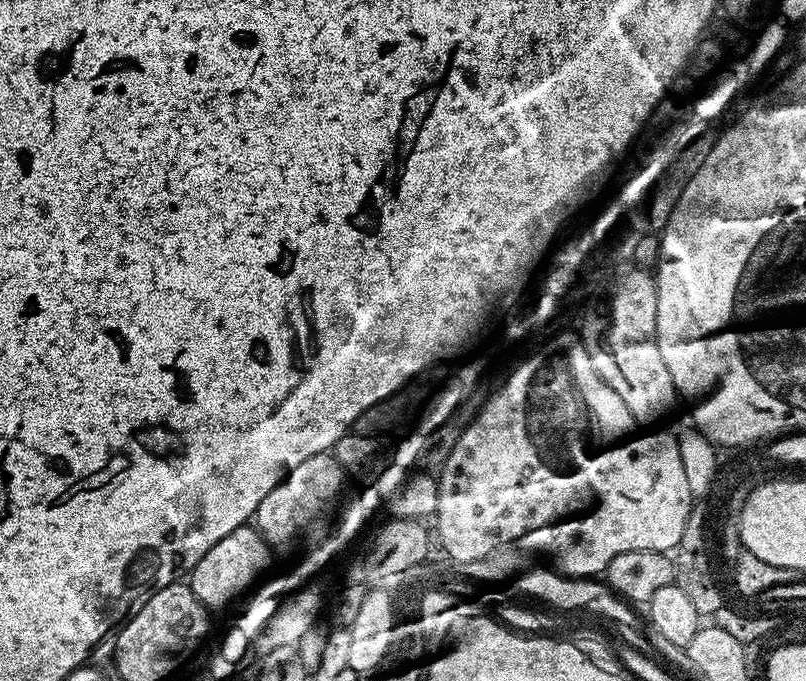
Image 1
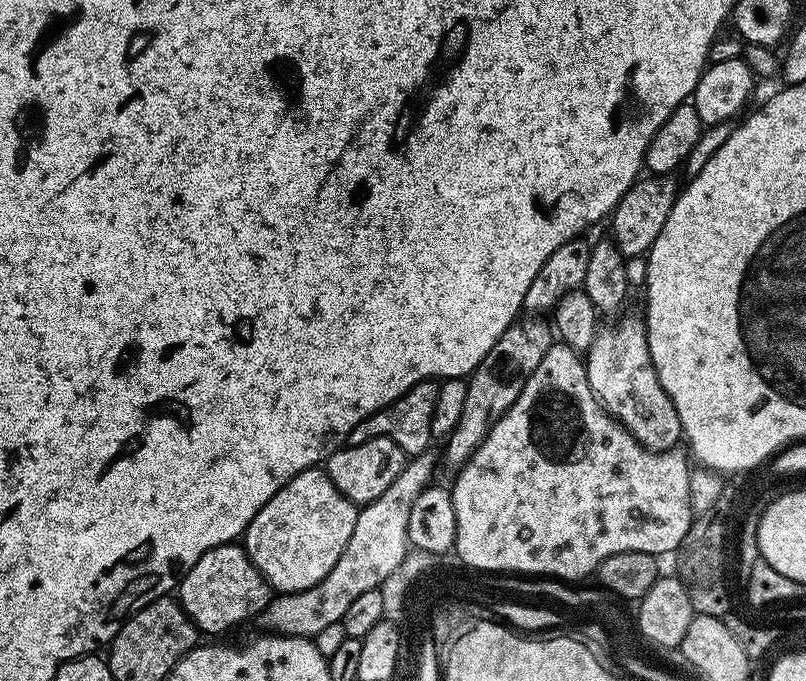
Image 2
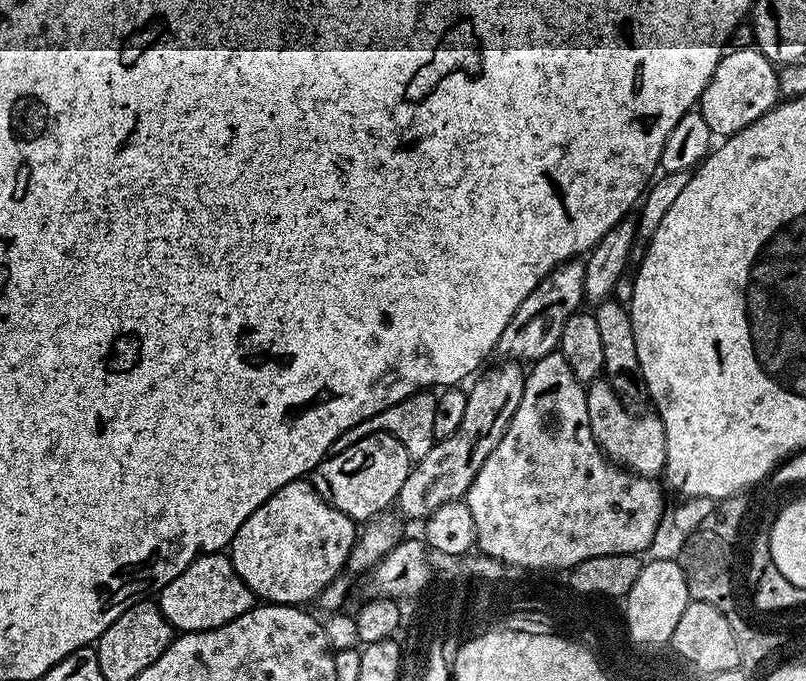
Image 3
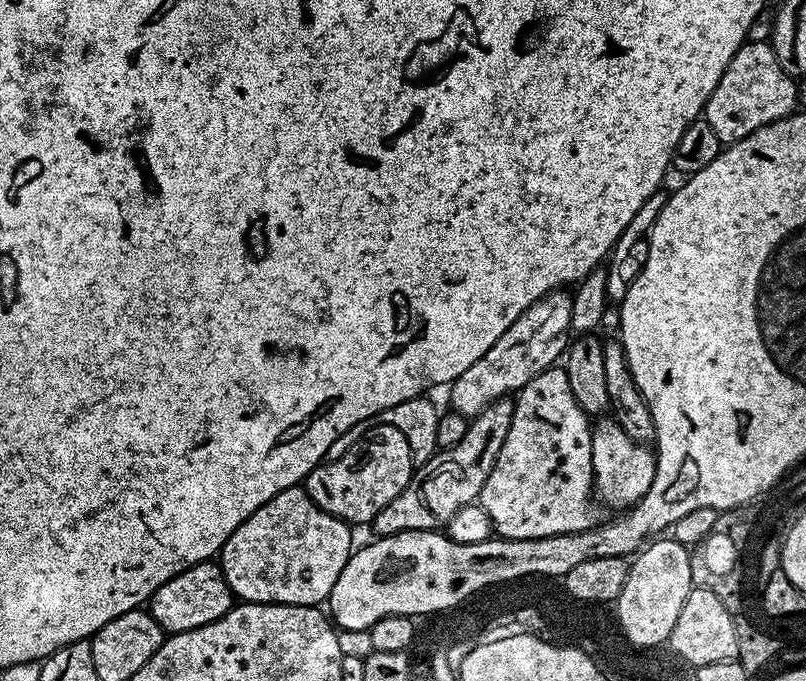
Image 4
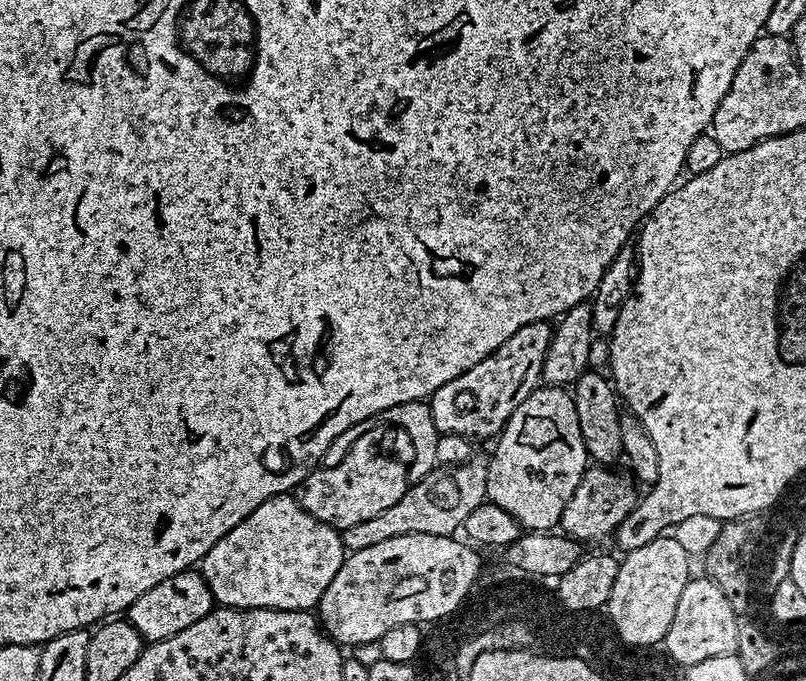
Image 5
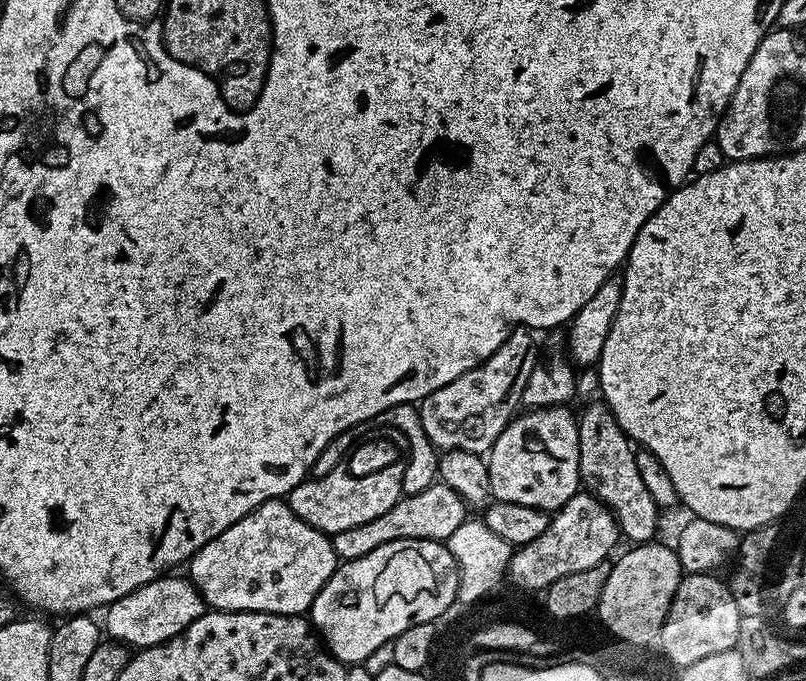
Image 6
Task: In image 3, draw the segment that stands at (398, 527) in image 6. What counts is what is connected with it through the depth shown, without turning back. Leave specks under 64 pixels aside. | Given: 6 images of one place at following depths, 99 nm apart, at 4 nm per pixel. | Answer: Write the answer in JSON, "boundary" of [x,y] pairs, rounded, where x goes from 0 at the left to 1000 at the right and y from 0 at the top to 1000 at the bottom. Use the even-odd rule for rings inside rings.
{"boundary":[[[645,532],[615,533],[620,535],[613,536],[607,546],[597,545],[584,559],[586,570],[579,571],[578,602],[568,631],[563,631],[558,643],[542,646],[529,673],[512,680],[511,695],[504,708],[499,708],[490,744],[496,746],[495,756],[502,765],[525,767],[543,749],[543,743],[579,730],[583,708],[588,708],[593,690],[598,690],[598,678],[603,678],[603,673],[608,673],[608,661],[623,649],[623,637],[628,637],[628,626],[633,626],[633,614],[638,614],[638,602],[643,602],[643,590],[648,590],[653,540]]]}

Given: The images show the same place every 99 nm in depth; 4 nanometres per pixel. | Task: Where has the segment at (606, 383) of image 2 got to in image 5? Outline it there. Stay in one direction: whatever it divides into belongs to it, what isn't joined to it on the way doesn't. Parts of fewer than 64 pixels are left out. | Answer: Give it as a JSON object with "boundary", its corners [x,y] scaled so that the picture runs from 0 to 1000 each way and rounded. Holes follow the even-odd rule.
{"boundary":[[[731,684],[725,690],[725,700],[717,708],[702,749],[697,755],[694,774],[699,786],[708,787],[711,793],[749,793],[761,786],[772,767],[792,743],[789,717],[783,698],[773,699],[759,684]]]}

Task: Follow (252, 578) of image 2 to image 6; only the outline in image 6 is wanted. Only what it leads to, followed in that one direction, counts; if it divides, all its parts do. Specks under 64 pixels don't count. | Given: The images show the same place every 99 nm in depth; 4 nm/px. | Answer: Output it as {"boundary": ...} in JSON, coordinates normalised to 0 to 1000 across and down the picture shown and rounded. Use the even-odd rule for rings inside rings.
{"boundary":[[[205,843],[195,852],[187,852],[181,860],[146,878],[133,888],[128,900],[127,922],[140,941],[148,943],[164,954],[189,952],[192,946],[205,946],[211,937],[226,931],[247,905],[252,905],[256,888],[251,872],[237,850],[227,844]]]}

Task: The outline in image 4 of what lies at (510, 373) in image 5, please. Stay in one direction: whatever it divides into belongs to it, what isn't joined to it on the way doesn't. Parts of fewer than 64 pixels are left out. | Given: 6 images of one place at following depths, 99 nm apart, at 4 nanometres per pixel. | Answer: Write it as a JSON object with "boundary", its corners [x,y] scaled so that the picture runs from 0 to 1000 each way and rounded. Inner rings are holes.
{"boundary":[[[702,426],[684,429],[655,451],[635,474],[633,485],[628,485],[628,490],[623,490],[623,496],[618,496],[618,502],[613,502],[613,508],[608,508],[588,537],[583,537],[583,543],[561,559],[555,571],[560,604],[582,614],[592,611],[614,587],[644,577],[667,549],[686,539],[703,515],[707,502],[708,454],[708,430]]]}

